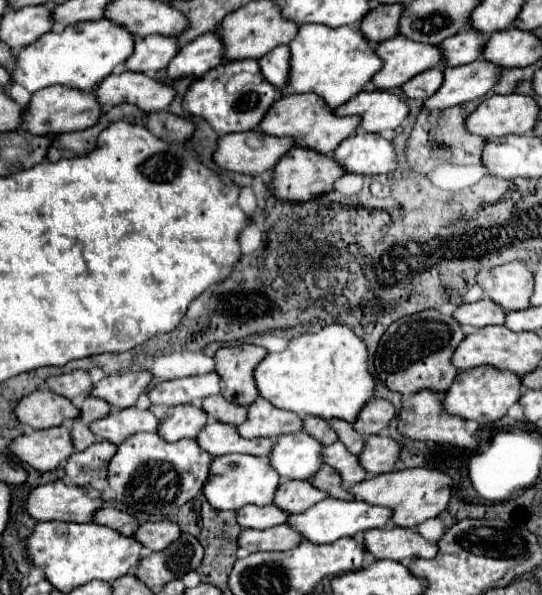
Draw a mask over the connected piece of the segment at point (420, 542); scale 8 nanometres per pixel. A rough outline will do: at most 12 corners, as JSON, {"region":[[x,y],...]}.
{"region":[[398,526],[366,532],[376,558],[434,558],[438,546]]}

